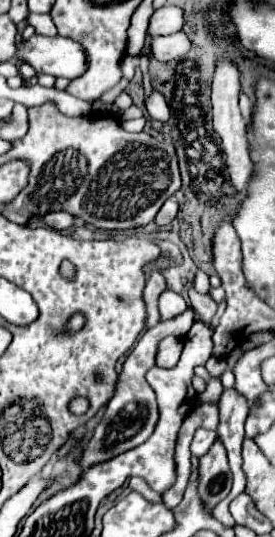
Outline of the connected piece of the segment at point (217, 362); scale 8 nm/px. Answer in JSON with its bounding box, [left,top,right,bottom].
[205,357,227,379]

